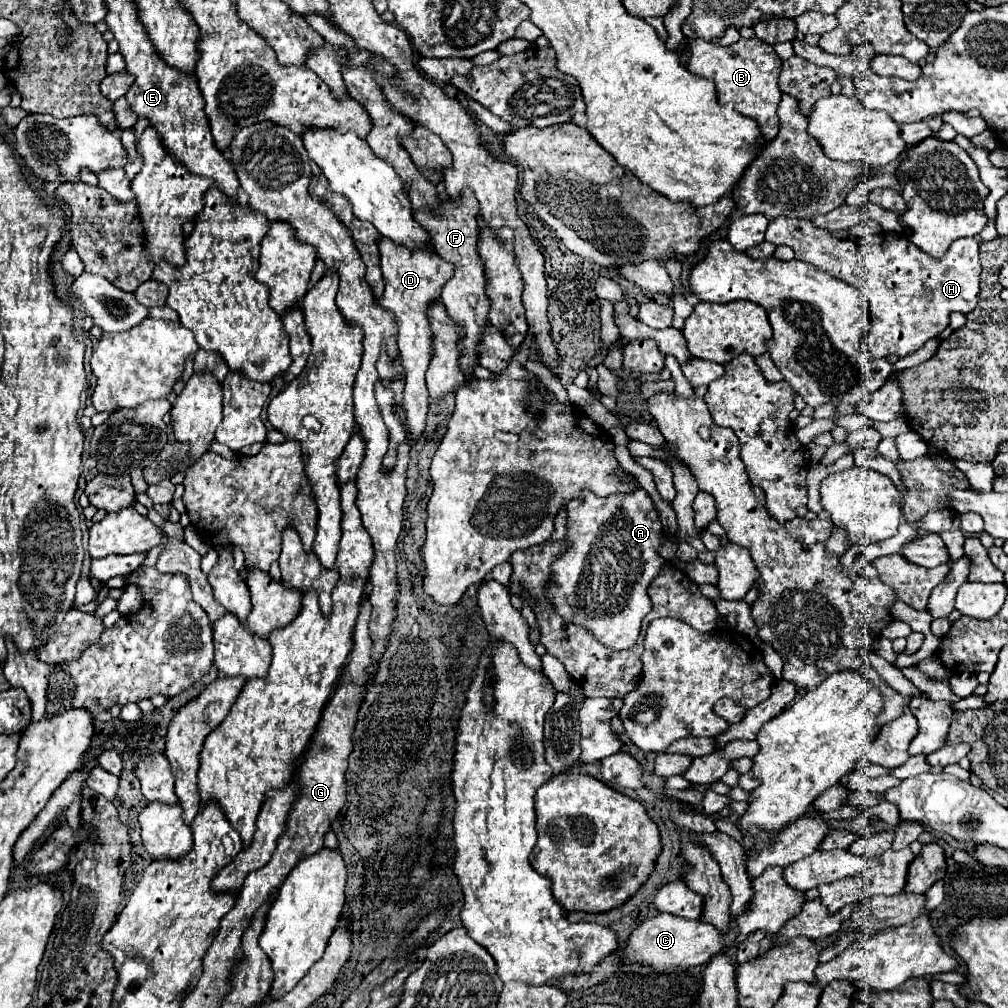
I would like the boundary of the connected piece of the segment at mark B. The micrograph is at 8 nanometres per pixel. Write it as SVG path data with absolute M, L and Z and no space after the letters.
M740 38L736 44L730 46L720 46L704 40L684 40L682 46L690 52L686 62L688 70L706 78L714 78L718 100L722 104L732 104L742 116L754 118L760 126L764 140L772 140L778 134L776 108L782 96L778 88L781 60L773 46L758 38Z

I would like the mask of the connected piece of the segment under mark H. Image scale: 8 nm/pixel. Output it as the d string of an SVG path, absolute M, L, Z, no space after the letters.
M780 216L768 224L766 240L780 246L786 244L794 250L794 258L812 264L818 270L832 274L834 278L858 288L862 296L868 300L870 316L868 316L868 350L874 358L886 358L888 354L906 356L916 352L924 342L936 338L950 320L952 312L968 314L976 308L980 300L980 258L978 258L978 240L976 238L962 238L954 240L942 260L934 260L926 256L920 248L914 248L904 236L900 234L870 234L870 238L856 238L856 240L836 240L830 232L822 232L822 228L814 228L812 220L806 218L788 218Z

